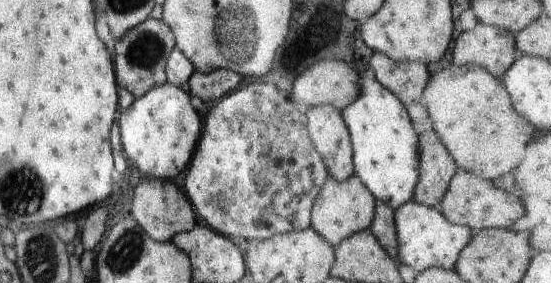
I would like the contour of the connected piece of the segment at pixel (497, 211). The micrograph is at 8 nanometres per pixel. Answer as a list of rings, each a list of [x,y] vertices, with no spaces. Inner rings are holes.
[[[459,168],[452,178],[448,191],[438,207],[442,215],[450,223],[468,226],[474,233],[484,228],[504,228],[511,230],[517,219],[523,219],[525,207],[519,195],[511,195],[497,186],[496,181],[479,179],[479,175],[471,174]]]

